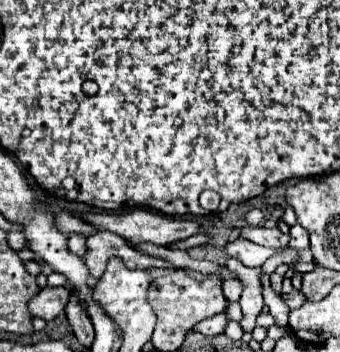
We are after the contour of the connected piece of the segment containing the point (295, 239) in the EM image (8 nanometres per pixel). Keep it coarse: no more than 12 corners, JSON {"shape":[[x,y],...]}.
{"shape":[[302,225],[290,227],[290,245],[298,251],[308,247]]}

